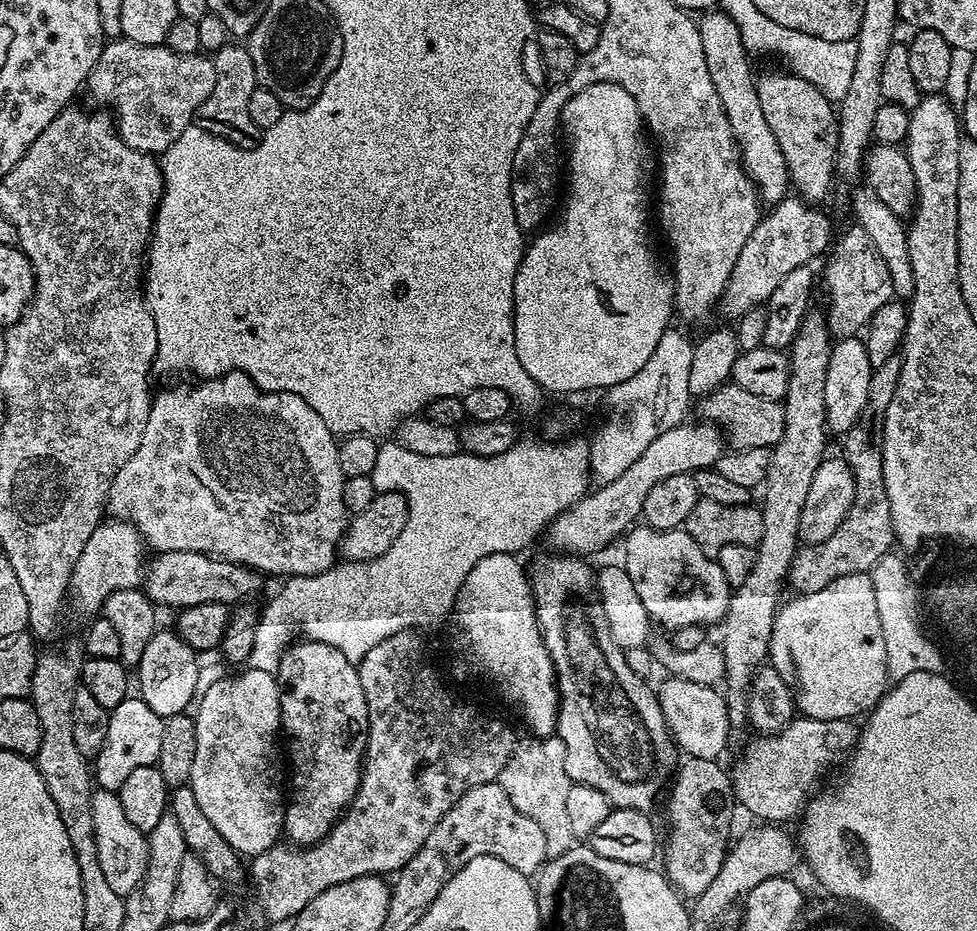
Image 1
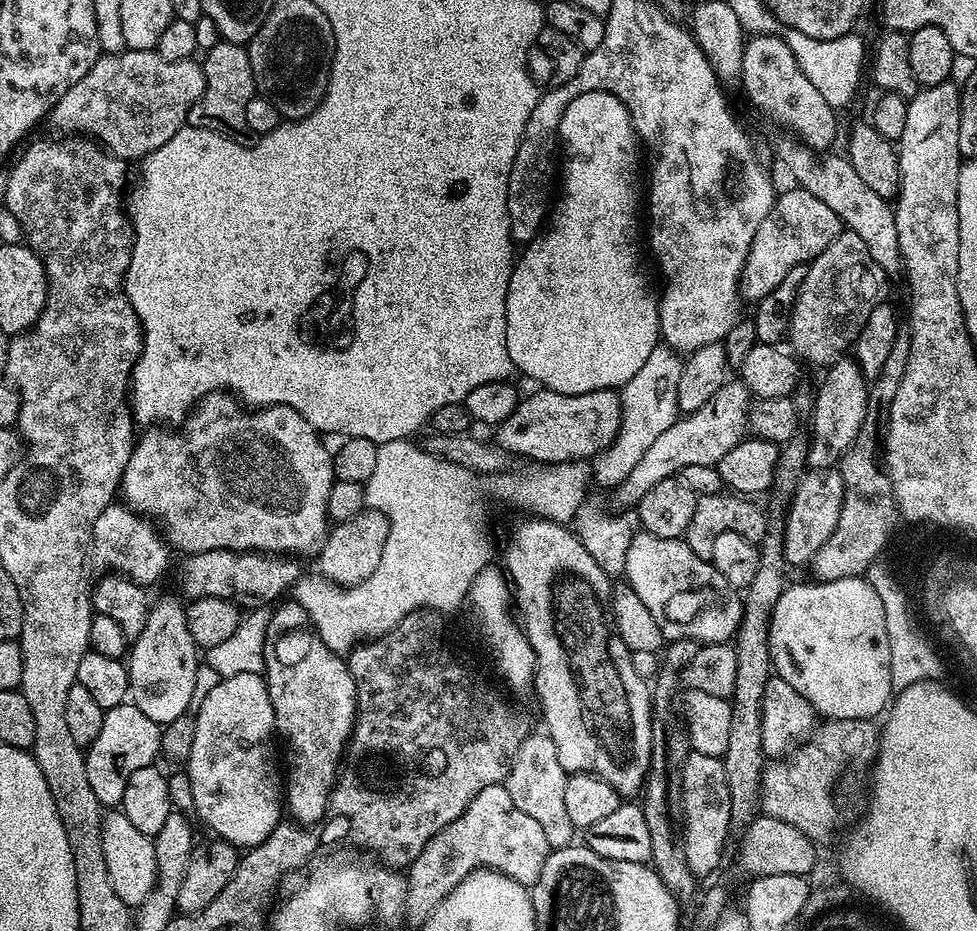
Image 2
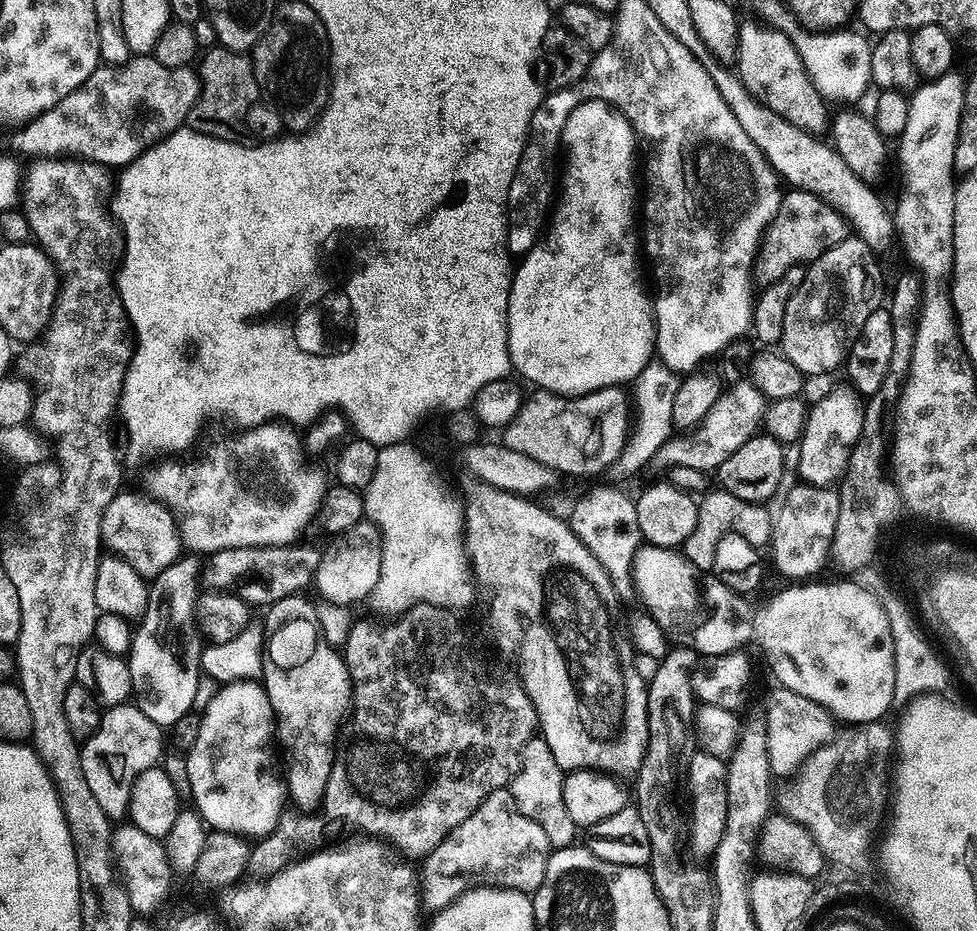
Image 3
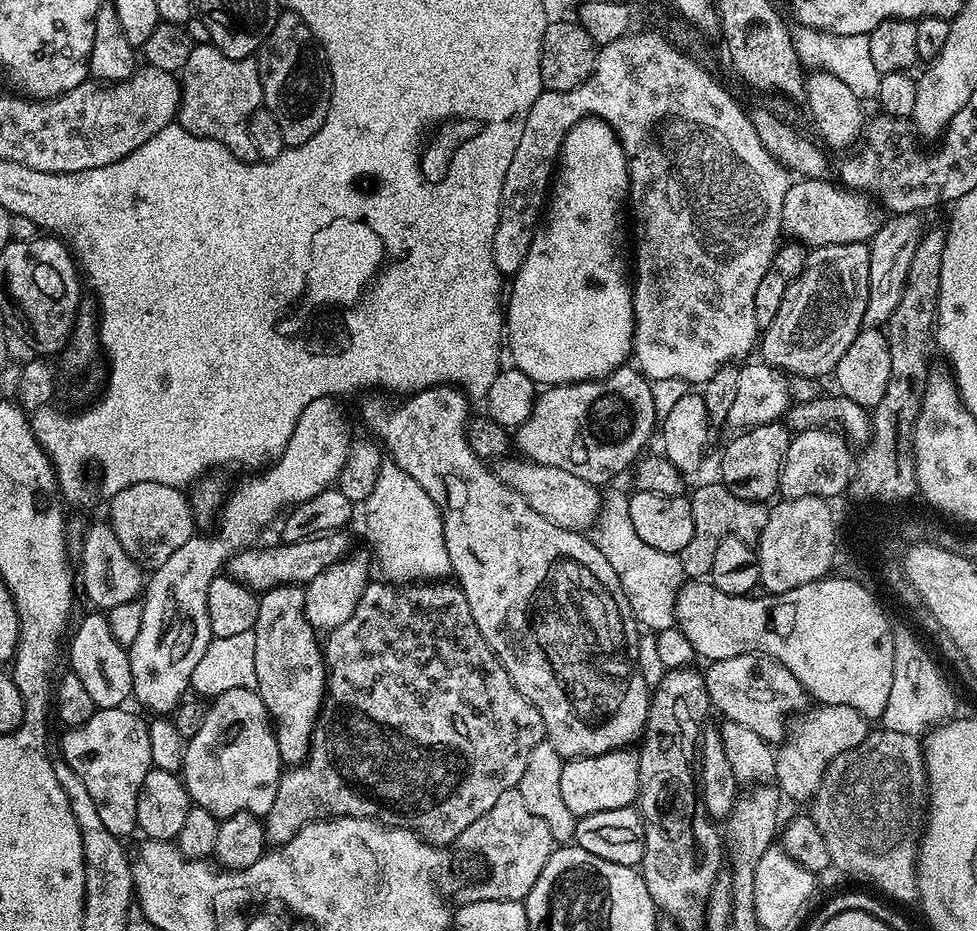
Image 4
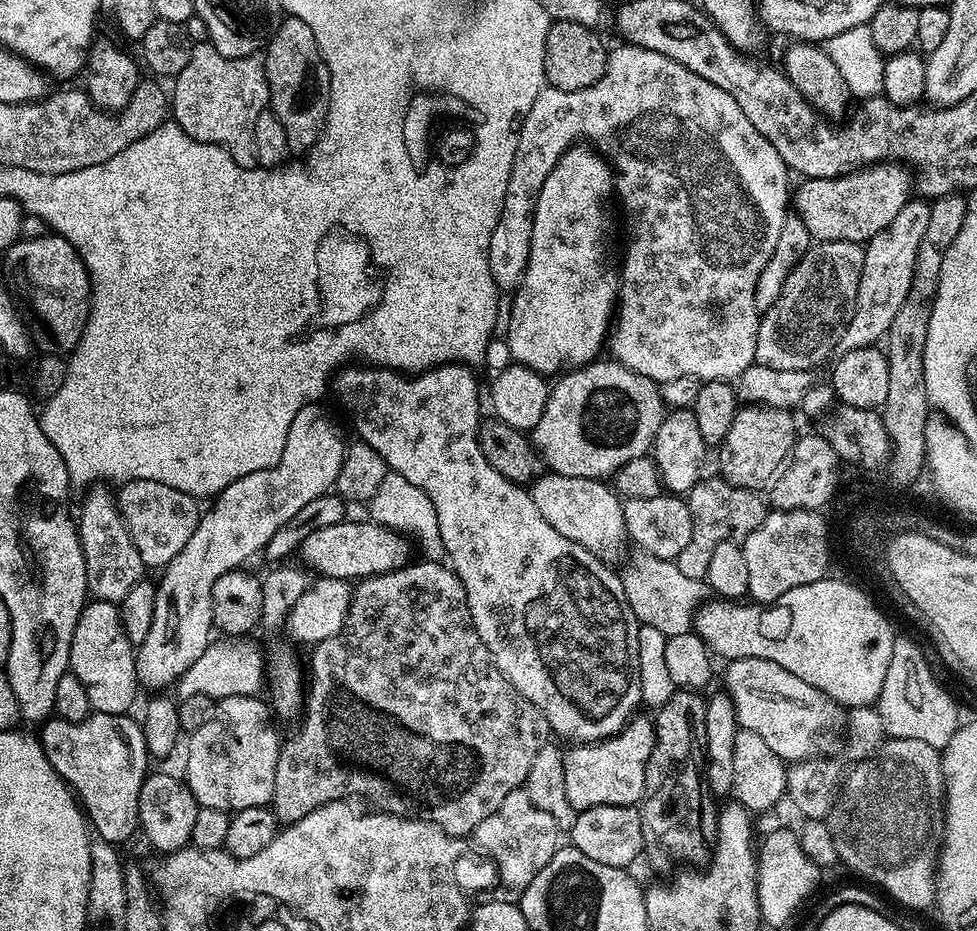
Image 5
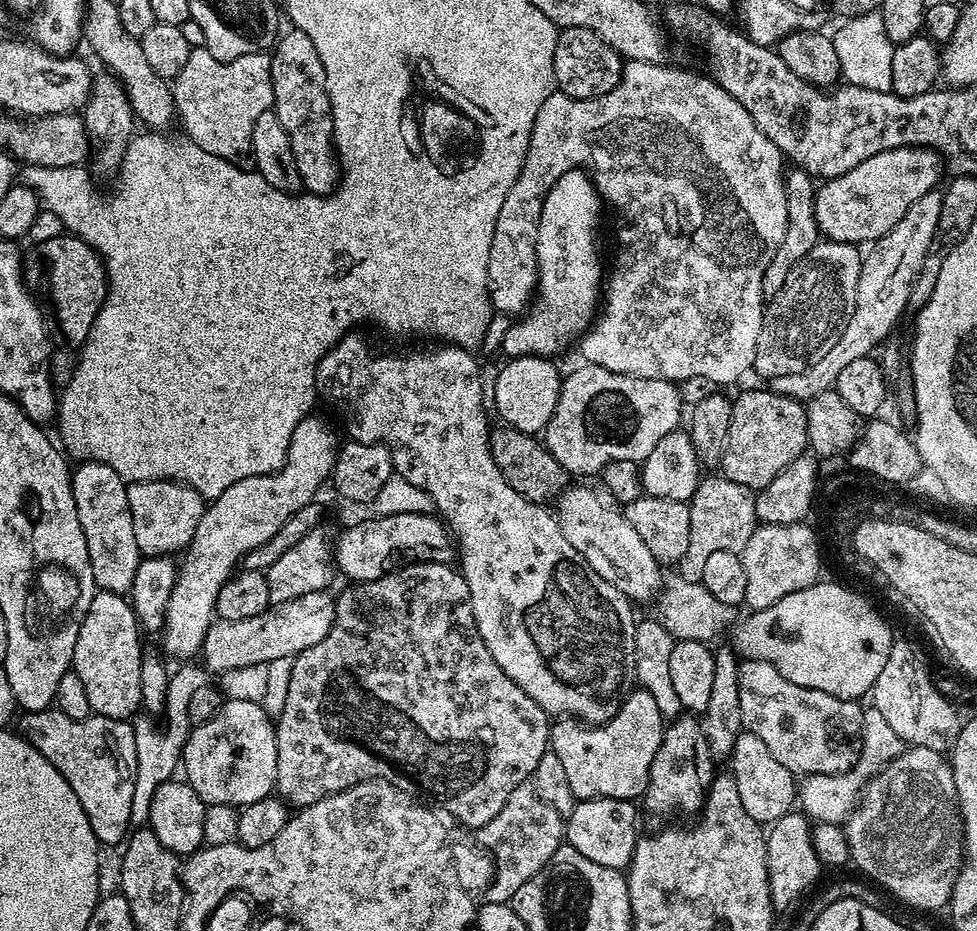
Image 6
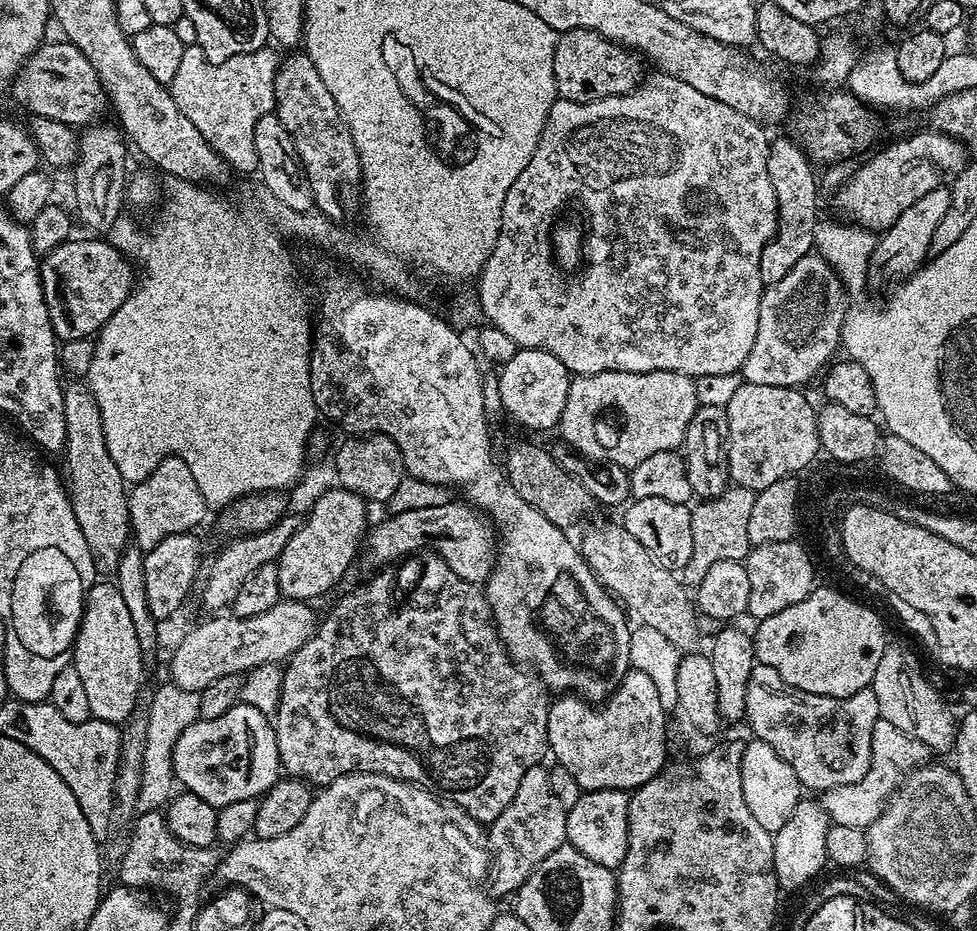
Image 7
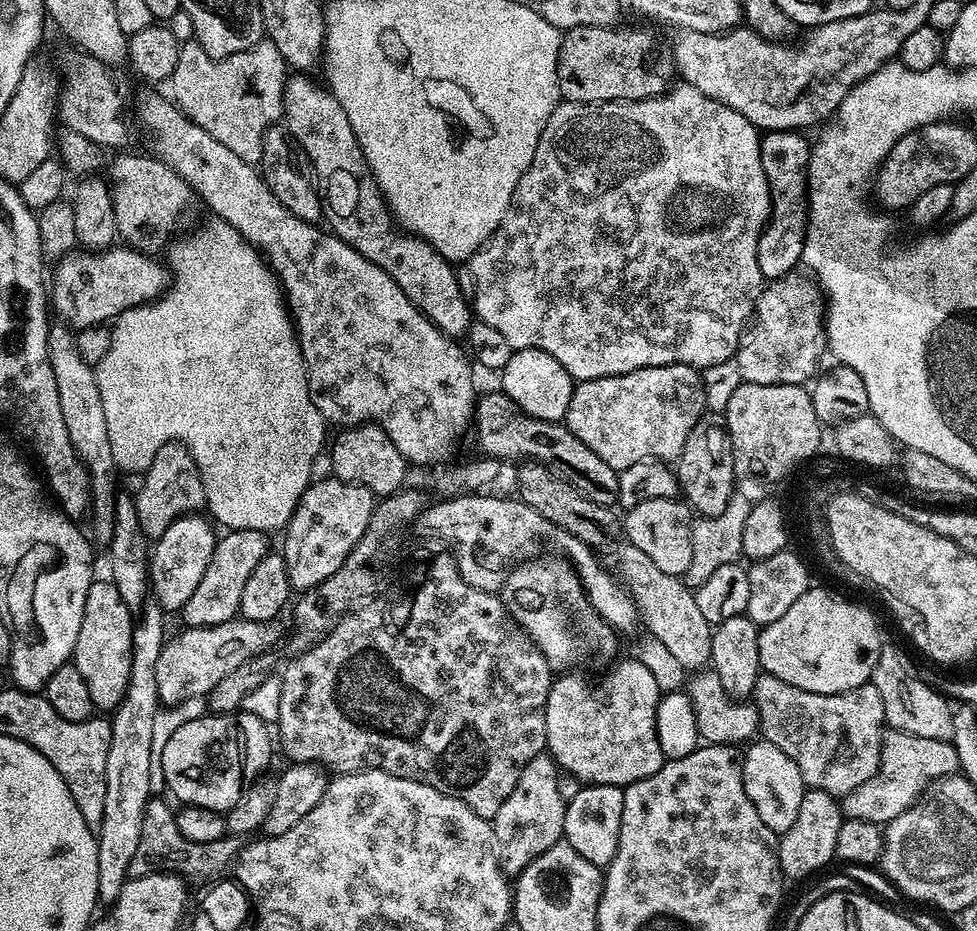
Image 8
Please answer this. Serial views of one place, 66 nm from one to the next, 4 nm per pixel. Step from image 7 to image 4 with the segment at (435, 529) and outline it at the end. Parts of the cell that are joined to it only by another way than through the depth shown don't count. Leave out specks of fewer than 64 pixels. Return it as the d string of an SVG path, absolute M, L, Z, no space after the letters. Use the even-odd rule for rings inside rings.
M341 530L327 532L324 536L311 536L289 544L280 542L277 543L277 548L260 548L261 546L245 548L244 551L232 555L230 575L233 580L257 594L269 592L280 584L306 586L314 578L318 578L322 570L334 566L339 560L349 555L348 534L347 531Z

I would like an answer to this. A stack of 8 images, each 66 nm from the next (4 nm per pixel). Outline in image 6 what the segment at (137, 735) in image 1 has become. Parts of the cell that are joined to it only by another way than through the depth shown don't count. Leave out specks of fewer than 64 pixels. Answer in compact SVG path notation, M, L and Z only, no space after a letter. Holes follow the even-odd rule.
M55 706L24 712L19 720L19 735L46 757L50 766L70 782L70 790L78 794L78 802L82 802L82 810L86 810L86 818L90 818L90 830L94 830L101 845L123 845L130 832L137 729L129 721L95 714L85 720L66 718Z

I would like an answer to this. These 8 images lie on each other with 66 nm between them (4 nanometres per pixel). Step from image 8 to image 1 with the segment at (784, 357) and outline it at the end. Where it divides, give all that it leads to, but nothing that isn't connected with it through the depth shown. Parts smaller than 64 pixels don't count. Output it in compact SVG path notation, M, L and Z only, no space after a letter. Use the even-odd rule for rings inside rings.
M853 223L851 227L841 238L839 235L830 252L832 261L825 266L824 272L822 268L822 288L824 284L824 296L828 299L828 330L836 338L857 335L868 325L874 310L894 296L885 262L869 243L862 226Z

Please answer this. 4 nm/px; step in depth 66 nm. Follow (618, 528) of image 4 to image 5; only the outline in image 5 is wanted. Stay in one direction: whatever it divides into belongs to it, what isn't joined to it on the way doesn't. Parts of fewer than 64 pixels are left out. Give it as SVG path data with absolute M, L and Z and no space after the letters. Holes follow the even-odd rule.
M653 555L639 559L620 576L636 620L641 625L657 628L667 638L678 638L691 631L696 610L709 599L710 589L707 583L687 577L673 560L654 558Z

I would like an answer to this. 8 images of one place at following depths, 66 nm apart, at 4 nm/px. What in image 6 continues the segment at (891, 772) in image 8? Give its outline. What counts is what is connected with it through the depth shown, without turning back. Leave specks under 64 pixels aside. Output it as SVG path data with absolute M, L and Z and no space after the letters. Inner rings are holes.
M871 706L864 708L864 719L860 722L858 737L858 755L852 769L842 772L839 776L830 774L814 774L803 777L798 784L798 808L808 817L809 821L817 824L843 825L849 814L856 809L861 792L865 785L873 780L880 771L894 758L898 758L906 745L894 734L892 727L886 723L886 718L878 714Z

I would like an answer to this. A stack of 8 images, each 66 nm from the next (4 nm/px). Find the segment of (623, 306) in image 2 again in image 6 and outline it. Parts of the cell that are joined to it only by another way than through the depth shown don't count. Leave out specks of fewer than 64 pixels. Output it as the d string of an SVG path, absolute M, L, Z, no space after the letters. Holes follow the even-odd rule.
M572 168L566 174L562 174L562 178L558 178L558 182L554 182L554 186L550 186L550 190L544 195L542 202L542 214L538 218L538 234L536 235L536 290L532 297L530 307L504 332L504 348L508 351L509 357L514 356L542 356L545 358L555 357L555 352L560 352L568 343L575 341L584 335L589 328L592 327L593 320L598 315L598 305L602 300L602 281L606 276L606 268L600 265L600 252L596 249L596 227L600 224L600 208L602 209L602 201L600 193L596 190L593 177L585 172L582 168Z

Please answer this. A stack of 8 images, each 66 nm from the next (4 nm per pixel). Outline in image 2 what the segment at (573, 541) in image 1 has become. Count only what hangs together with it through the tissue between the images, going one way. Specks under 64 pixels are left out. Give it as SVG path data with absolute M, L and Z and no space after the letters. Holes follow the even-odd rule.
M732 378L718 388L714 398L696 412L679 417L649 447L619 487L615 489L617 507L634 508L658 482L673 479L686 466L715 465L727 451L743 440L747 431L750 393L741 379Z

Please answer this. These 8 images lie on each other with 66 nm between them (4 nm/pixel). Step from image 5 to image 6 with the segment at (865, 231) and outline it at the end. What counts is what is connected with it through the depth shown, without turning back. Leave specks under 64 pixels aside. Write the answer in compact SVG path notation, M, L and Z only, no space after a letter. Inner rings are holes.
M895 148L882 150L854 170L846 170L833 180L823 181L816 189L814 214L821 237L839 244L863 245L882 238L906 213L912 202L941 183L942 157L932 148Z

